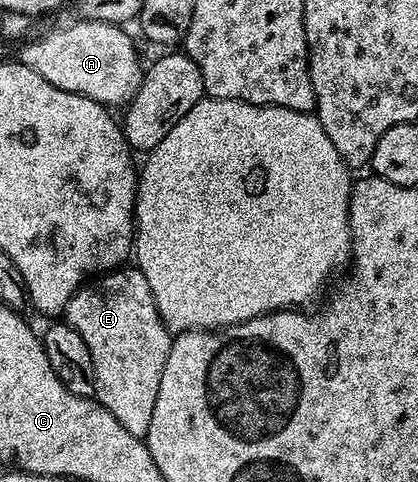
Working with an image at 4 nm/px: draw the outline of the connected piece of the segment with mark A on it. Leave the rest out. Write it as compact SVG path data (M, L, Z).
M74 20L71 26L50 30L24 43L16 58L32 72L40 72L48 84L64 88L64 92L88 96L88 100L96 100L107 108L122 108L133 100L144 71L133 40L122 30L125 29L121 25L112 22Z

